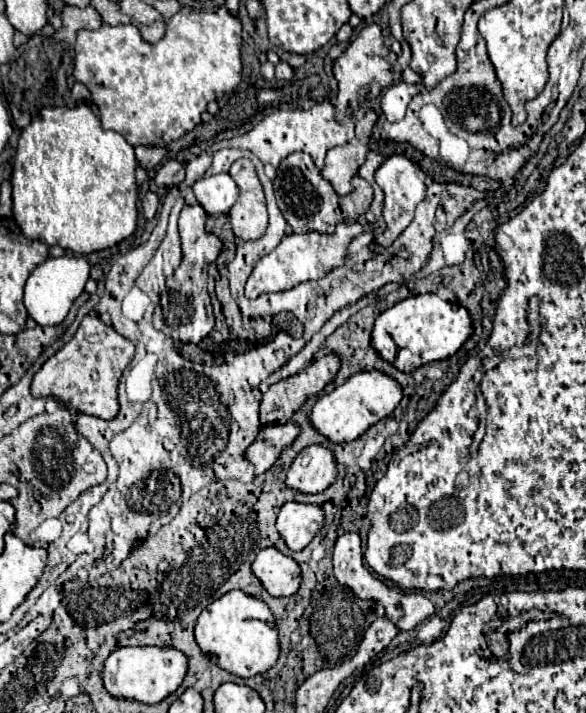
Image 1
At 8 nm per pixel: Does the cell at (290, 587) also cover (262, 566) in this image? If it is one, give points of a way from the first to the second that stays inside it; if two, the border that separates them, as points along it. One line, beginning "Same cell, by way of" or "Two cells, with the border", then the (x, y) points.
Same cell, by way of (278, 571)

